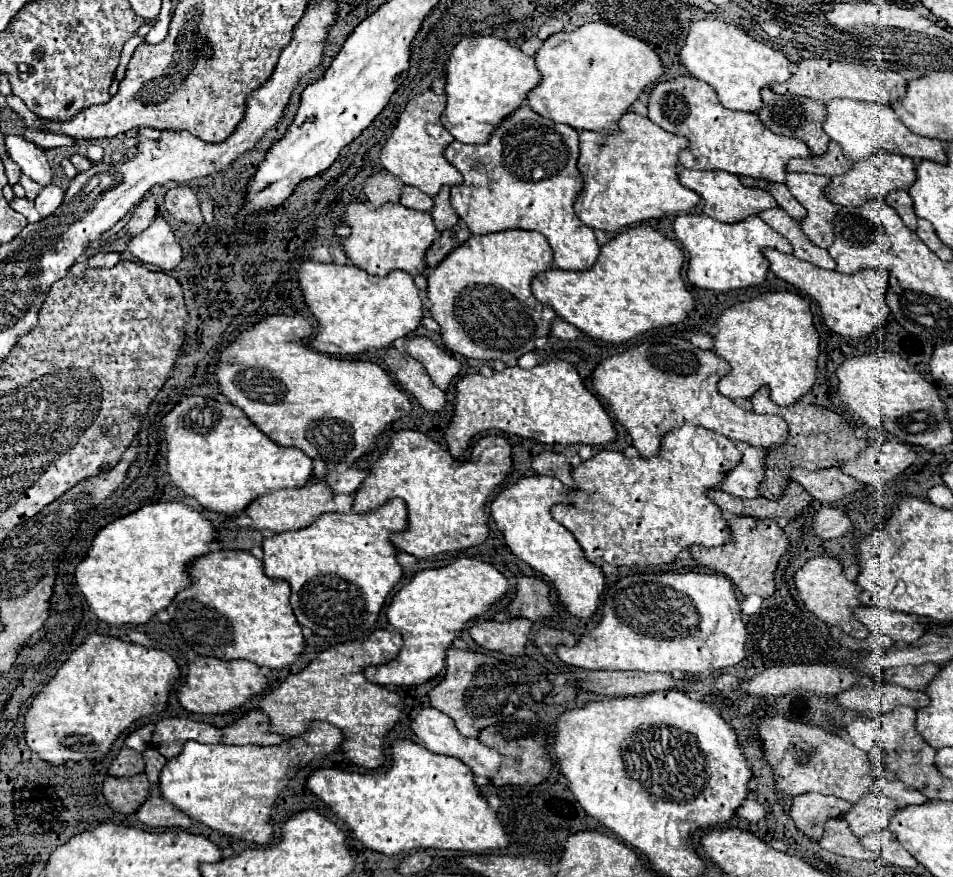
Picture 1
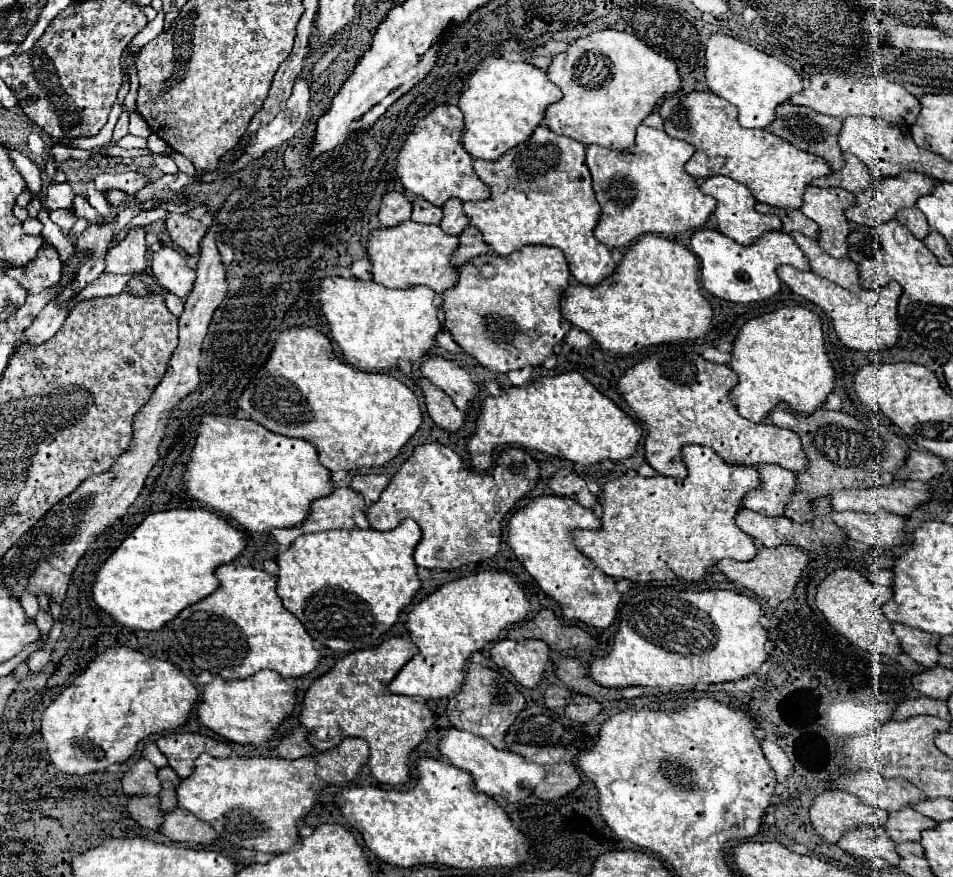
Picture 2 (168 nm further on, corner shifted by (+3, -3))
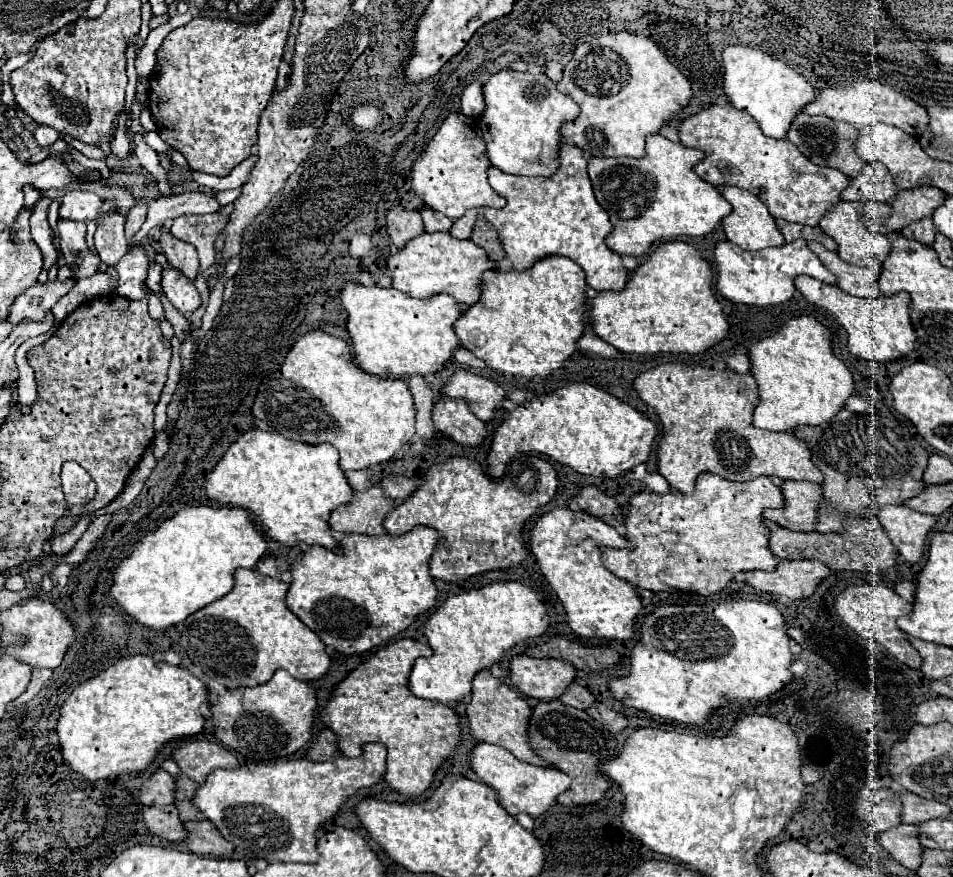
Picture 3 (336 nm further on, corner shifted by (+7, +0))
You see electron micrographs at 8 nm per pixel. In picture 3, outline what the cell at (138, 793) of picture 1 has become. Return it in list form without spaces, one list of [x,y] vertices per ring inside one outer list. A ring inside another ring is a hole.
[[[173,804],[169,806],[145,806],[143,808],[143,822],[155,836],[161,836],[169,842],[183,842],[185,840],[185,828],[179,820],[177,808]]]

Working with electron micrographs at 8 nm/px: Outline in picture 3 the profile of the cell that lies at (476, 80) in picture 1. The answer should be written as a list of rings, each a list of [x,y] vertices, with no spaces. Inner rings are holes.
[[[509,68],[491,74],[483,86],[485,110],[477,118],[487,144],[491,164],[509,174],[551,176],[557,170],[557,148],[561,142],[559,126],[577,118],[577,104],[561,94],[545,74],[515,72]]]

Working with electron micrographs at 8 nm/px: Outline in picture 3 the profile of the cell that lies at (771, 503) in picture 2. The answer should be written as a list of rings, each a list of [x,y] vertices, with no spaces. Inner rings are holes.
[[[783,480],[781,492],[785,506],[767,508],[763,516],[791,530],[799,530],[799,532],[815,530],[817,506],[821,502],[821,486],[803,480]]]

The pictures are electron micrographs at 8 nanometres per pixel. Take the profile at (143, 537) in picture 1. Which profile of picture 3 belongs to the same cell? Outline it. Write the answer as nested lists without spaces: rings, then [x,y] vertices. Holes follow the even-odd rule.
[[[193,506],[177,512],[175,516],[163,520],[153,532],[145,534],[137,544],[133,544],[131,554],[125,556],[115,572],[111,584],[113,600],[143,626],[149,628],[169,628],[189,614],[197,612],[205,604],[225,596],[233,588],[233,572],[237,568],[253,568],[257,560],[267,552],[267,544],[259,534],[253,518],[243,508],[213,508],[213,506]]]

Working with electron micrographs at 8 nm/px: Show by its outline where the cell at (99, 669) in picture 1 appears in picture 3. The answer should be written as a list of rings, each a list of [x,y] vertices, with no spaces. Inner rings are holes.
[[[135,654],[135,656],[125,656],[125,658],[119,658],[115,664],[111,664],[107,670],[101,670],[95,678],[89,678],[85,682],[81,682],[71,694],[69,698],[63,702],[61,706],[61,714],[59,714],[59,720],[57,720],[57,736],[59,736],[59,746],[61,746],[61,756],[63,760],[79,774],[83,774],[87,780],[99,780],[99,778],[109,778],[109,776],[117,776],[117,774],[129,774],[129,772],[141,772],[147,768],[147,764],[157,756],[157,750],[169,742],[169,740],[175,740],[175,738],[191,738],[195,734],[199,734],[203,730],[203,724],[205,724],[205,718],[201,714],[201,704],[207,702],[207,690],[205,690],[205,684],[195,678],[189,670],[181,668],[181,666],[171,666],[167,662],[157,662],[153,660],[151,656],[145,656],[145,654]]]

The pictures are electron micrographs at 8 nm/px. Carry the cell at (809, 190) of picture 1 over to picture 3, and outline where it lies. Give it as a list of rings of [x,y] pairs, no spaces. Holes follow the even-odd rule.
[[[841,200],[841,202],[833,204],[833,208],[827,210],[827,214],[819,220],[819,226],[825,234],[829,234],[837,242],[837,256],[841,260],[845,260],[849,264],[857,264],[857,266],[869,266],[873,262],[883,262],[891,248],[891,242],[887,236],[869,232],[869,228],[865,228],[865,220],[873,220],[873,218],[881,218],[881,216],[883,218],[889,216],[889,204]]]

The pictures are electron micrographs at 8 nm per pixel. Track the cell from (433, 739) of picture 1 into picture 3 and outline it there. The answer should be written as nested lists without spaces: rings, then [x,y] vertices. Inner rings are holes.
[[[477,742],[471,748],[469,766],[481,782],[485,782],[489,788],[497,792],[497,800],[511,816],[515,816],[517,812],[527,812],[533,818],[543,814],[555,802],[555,798],[561,792],[565,792],[565,788],[569,788],[571,784],[571,780],[567,780],[569,776],[565,776],[561,770],[541,768],[541,766],[521,762],[509,750],[487,744],[487,742]]]

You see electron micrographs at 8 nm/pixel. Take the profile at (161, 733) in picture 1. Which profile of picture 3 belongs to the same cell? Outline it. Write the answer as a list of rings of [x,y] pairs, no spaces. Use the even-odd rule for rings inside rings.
[[[179,740],[173,752],[173,760],[181,768],[181,774],[189,776],[197,784],[203,784],[207,774],[217,768],[237,766],[233,752],[229,752],[221,744],[207,740]]]

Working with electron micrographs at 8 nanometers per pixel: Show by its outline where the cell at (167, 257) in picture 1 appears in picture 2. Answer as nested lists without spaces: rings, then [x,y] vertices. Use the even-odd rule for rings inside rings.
[[[161,247],[161,251],[153,253],[151,257],[151,271],[163,289],[181,299],[189,297],[189,291],[195,283],[195,269],[189,267],[181,253],[169,247]]]

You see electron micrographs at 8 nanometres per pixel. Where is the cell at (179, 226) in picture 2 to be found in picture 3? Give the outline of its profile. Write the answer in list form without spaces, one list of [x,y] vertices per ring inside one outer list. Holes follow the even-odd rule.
[[[163,230],[161,234],[161,248],[167,256],[167,262],[175,268],[179,268],[181,272],[185,272],[185,276],[195,278],[197,270],[199,270],[199,258],[197,258],[197,250],[193,244],[175,238],[169,230]]]

